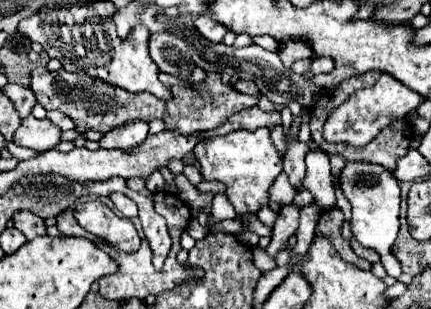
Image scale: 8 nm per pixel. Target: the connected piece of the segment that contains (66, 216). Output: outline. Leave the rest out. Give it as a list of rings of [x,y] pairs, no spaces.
[[[72,209],[62,211],[62,213],[58,215],[58,223],[56,223],[56,225],[58,225],[60,233],[62,233],[62,235],[66,235],[66,237],[84,237],[84,239],[96,241],[96,237],[92,237],[88,231],[84,231],[84,229],[78,225],[78,221],[74,219]]]

